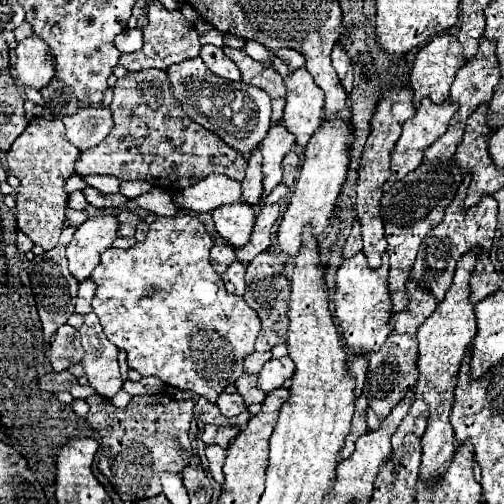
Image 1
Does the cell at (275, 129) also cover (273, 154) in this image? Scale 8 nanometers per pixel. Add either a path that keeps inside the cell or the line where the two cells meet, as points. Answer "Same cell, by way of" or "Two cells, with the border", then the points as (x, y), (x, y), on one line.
Same cell, by way of (275, 142)

